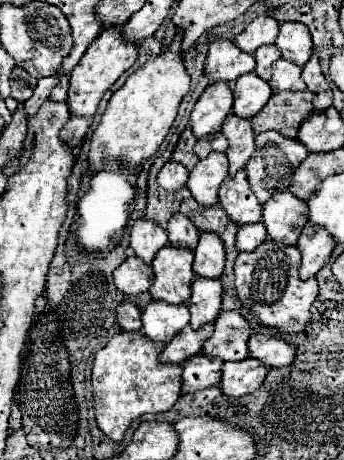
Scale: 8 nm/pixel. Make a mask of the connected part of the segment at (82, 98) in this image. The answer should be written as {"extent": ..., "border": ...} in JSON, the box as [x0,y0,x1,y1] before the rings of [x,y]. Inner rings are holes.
{"extent":[59,28,139,148],"border":[[[105,28],[93,42],[91,46],[87,48],[85,56],[81,58],[81,62],[77,64],[77,68],[71,70],[71,84],[69,84],[69,96],[67,96],[67,102],[69,102],[69,108],[71,108],[71,120],[65,124],[73,136],[59,136],[65,144],[69,144],[71,148],[75,146],[81,146],[83,138],[85,138],[85,132],[89,130],[91,122],[93,122],[93,116],[97,112],[97,106],[103,98],[103,94],[113,86],[113,82],[125,72],[129,70],[135,60],[139,56],[139,46],[137,44],[129,44],[123,36],[121,36],[121,28]]]}

